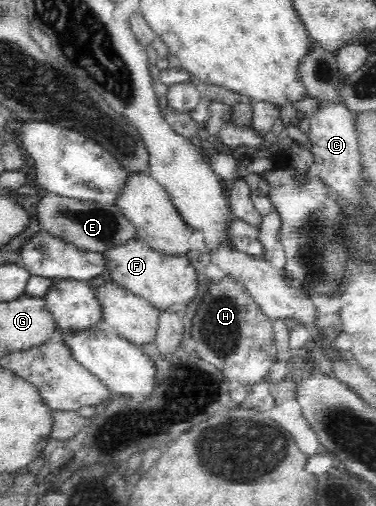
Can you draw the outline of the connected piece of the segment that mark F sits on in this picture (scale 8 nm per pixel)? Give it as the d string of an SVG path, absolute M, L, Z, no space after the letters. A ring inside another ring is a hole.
M137 237L121 247L103 251L103 256L109 262L110 281L147 300L160 314L184 315L193 305L193 299L199 295L197 271L185 255L171 257L162 251L155 251L155 248Z

